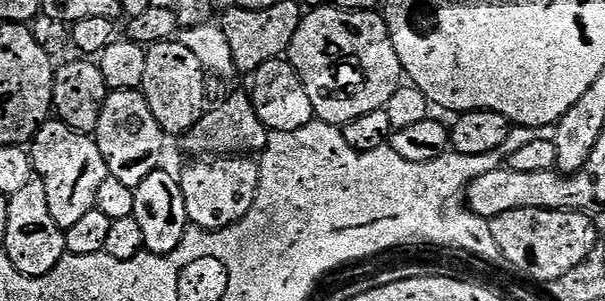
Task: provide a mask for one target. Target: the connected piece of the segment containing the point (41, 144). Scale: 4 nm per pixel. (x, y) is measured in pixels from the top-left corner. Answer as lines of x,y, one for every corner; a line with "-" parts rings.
50,118
33,137
31,155
36,179
41,180
47,190
47,206
51,210
51,218
55,218
63,230
75,226
83,214
95,208
95,194
103,178
110,176
96,139
92,135
71,130
71,126
59,119

